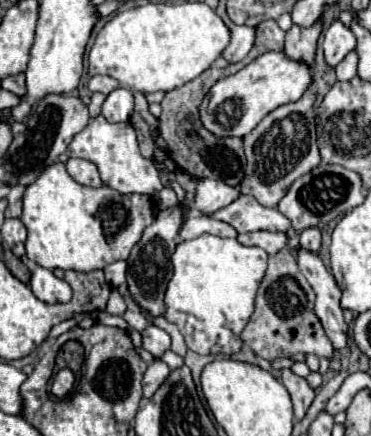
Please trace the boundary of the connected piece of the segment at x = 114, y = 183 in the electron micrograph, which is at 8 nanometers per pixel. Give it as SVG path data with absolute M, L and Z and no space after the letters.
M99 115L81 133L77 133L73 137L73 141L67 147L67 155L81 157L81 159L95 163L99 169L101 181L107 187L111 187L123 195L145 193L149 197L155 197L163 189L163 185L159 181L159 171L155 169L153 161L145 159L139 153L137 135L135 135L135 129L131 123L109 123L109 121L105 121L103 115Z

